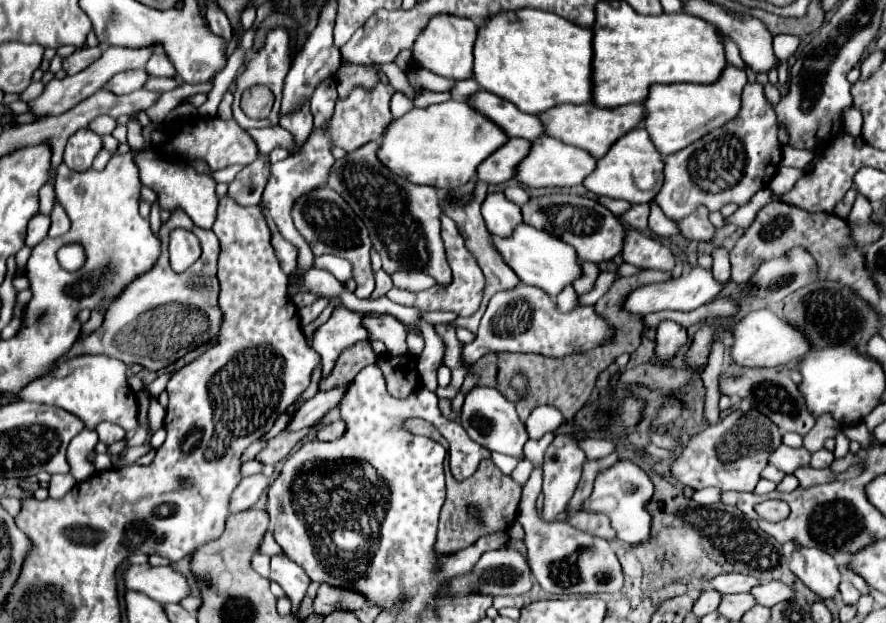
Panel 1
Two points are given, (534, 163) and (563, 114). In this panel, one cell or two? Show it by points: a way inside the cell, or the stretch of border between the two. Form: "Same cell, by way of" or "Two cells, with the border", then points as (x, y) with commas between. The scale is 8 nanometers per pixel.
Two cells, with the border (545, 134), (548, 137), (554, 137), (554, 139), (562, 141), (562, 143), (579, 147), (586, 151), (586, 153), (592, 154), (592, 157), (597, 158)

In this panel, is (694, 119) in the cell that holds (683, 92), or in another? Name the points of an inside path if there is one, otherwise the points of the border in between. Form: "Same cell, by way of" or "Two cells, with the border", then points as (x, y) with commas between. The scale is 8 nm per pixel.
Same cell, by way of (689, 106)

